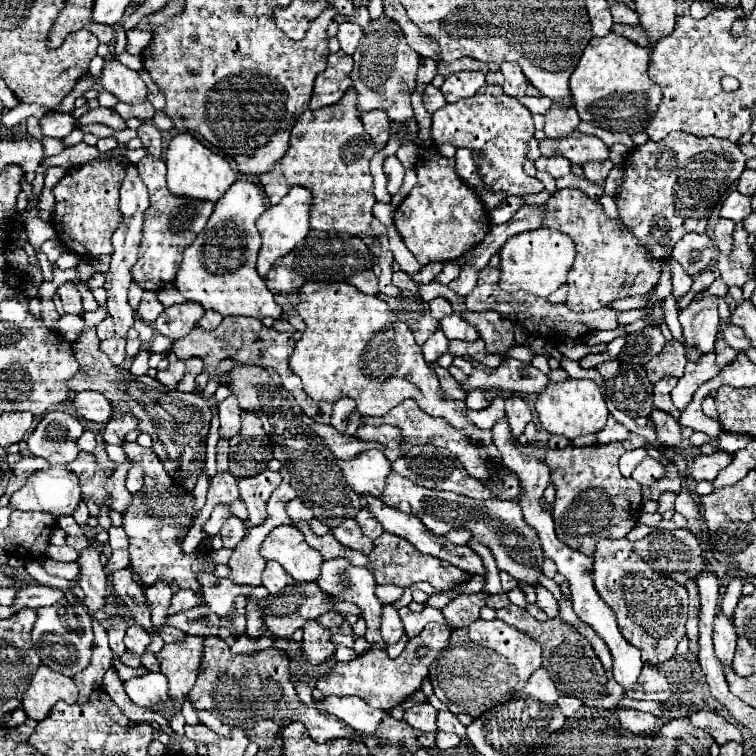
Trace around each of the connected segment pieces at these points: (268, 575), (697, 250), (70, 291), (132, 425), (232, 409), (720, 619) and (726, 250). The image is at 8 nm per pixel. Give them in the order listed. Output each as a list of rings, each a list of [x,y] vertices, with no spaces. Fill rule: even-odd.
[[[268,561],[266,569],[262,573],[262,585],[270,591],[270,593],[280,593],[286,585],[288,585],[288,573],[282,569],[282,565]]]
[[[688,233],[672,249],[672,259],[676,259],[690,277],[702,273],[710,265],[712,255],[714,255],[712,239],[708,235],[698,233]]]
[[[68,281],[68,283],[60,285],[56,289],[56,293],[58,293],[58,297],[60,297],[66,313],[74,315],[82,314],[82,295],[80,295],[80,291],[78,291],[78,287],[76,287],[74,281]]]
[[[118,413],[118,417],[110,417],[110,421],[104,425],[104,429],[100,431],[102,433],[102,439],[104,443],[116,443],[116,445],[122,445],[128,431],[136,429],[138,421],[128,415],[128,413]]]
[[[230,395],[228,399],[224,399],[218,405],[218,417],[220,417],[220,439],[230,439],[234,435],[238,435],[240,431],[240,405],[236,401],[234,395]]]
[[[718,611],[714,617],[714,633],[712,633],[716,657],[722,661],[722,665],[732,665],[732,657],[736,651],[736,631],[732,621]]]
[[[720,219],[714,227],[716,247],[724,255],[732,253],[732,231],[734,231],[734,221],[730,221],[730,219]]]

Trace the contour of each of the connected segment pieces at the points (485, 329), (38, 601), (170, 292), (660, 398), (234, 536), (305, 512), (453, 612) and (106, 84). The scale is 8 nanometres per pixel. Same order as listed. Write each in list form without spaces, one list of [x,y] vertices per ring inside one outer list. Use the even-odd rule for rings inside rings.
[[[470,311],[460,313],[470,325],[480,333],[480,339],[486,343],[488,353],[498,353],[502,359],[508,357],[508,351],[516,345],[512,333],[512,321],[496,311]]]
[[[26,585],[26,587],[20,587],[18,593],[16,593],[16,599],[14,599],[14,605],[12,609],[18,611],[22,607],[44,607],[44,605],[52,605],[56,601],[62,601],[64,599],[64,593],[60,589],[54,589],[54,587],[46,587],[46,585]]]
[[[168,285],[168,287],[164,287],[162,291],[158,291],[158,299],[162,299],[162,303],[166,305],[166,307],[170,307],[170,305],[174,305],[174,303],[182,303],[184,301],[184,297],[178,293],[178,289],[174,289],[172,285]]]
[[[664,377],[658,383],[654,383],[654,407],[670,413],[672,417],[680,417],[680,411],[674,409],[672,401],[670,401],[670,391],[674,389],[676,381],[678,379],[674,379],[674,377]]]
[[[230,517],[230,519],[224,523],[224,527],[222,527],[222,531],[220,531],[220,537],[222,537],[222,541],[224,541],[224,547],[234,549],[234,547],[242,541],[242,537],[244,537],[242,519]]]
[[[302,497],[292,499],[292,501],[286,505],[286,511],[288,511],[288,517],[290,517],[294,523],[298,523],[298,521],[310,521],[310,519],[314,517],[312,509],[308,509],[308,507],[304,505]]]
[[[476,593],[476,595],[460,595],[454,601],[450,601],[442,613],[444,617],[450,621],[450,625],[454,629],[458,627],[466,627],[470,623],[474,623],[480,615],[480,609],[486,605],[488,595],[486,593]]]
[[[110,61],[104,65],[100,85],[108,93],[112,93],[120,103],[136,105],[146,99],[146,85],[140,79],[138,71],[132,71],[118,61]]]

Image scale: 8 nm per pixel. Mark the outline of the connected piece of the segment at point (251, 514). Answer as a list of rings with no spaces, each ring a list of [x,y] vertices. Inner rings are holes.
[[[270,469],[254,475],[254,477],[242,477],[238,479],[238,487],[240,487],[240,497],[246,503],[248,512],[248,521],[252,527],[262,525],[268,517],[266,513],[266,503],[272,495],[272,491],[280,485],[282,477],[280,473],[274,473]]]

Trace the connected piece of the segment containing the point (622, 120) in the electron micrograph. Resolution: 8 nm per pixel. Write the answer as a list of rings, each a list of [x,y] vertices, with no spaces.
[[[614,31],[606,37],[590,39],[570,77],[570,91],[580,119],[611,132],[633,135],[642,131],[662,99],[660,87],[646,73],[648,55],[648,49],[634,45]]]

